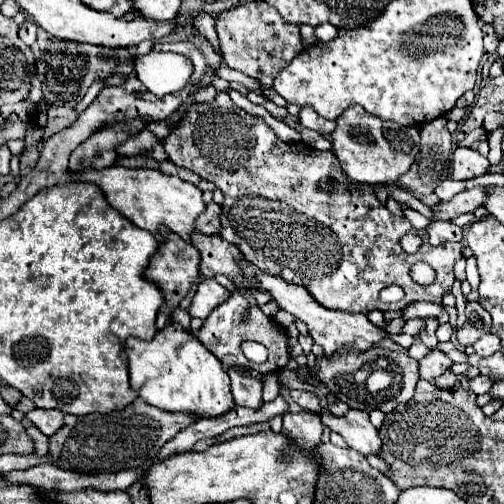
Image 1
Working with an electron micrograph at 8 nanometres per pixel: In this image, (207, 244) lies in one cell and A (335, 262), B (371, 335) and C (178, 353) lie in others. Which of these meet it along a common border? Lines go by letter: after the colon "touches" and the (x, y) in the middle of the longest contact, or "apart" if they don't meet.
A: touches (231, 244)
B: touches (245, 275)
C: apart

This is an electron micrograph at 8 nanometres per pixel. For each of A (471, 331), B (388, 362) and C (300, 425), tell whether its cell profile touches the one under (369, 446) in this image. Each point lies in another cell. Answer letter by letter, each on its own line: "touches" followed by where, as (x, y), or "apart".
A: apart
B: touches (360, 409)
C: touches (320, 420)

